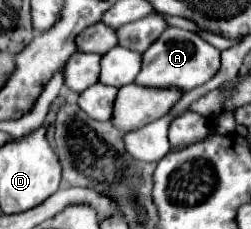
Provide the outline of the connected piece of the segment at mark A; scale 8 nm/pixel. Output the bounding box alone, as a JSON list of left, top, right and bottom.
[135,27,219,91]

